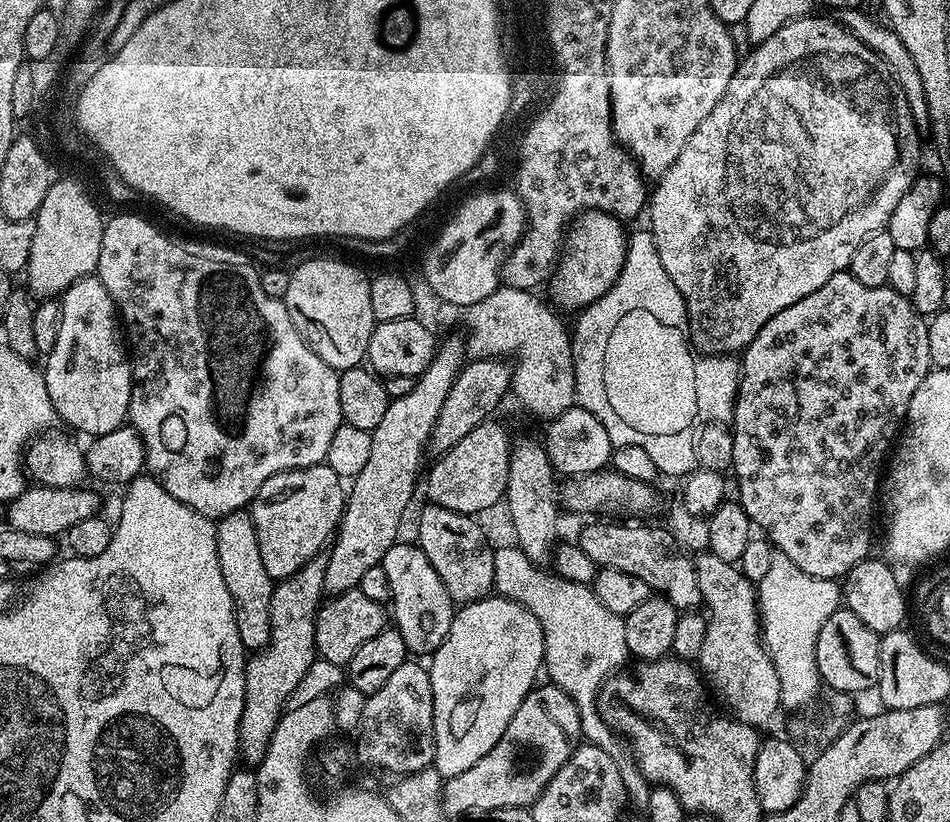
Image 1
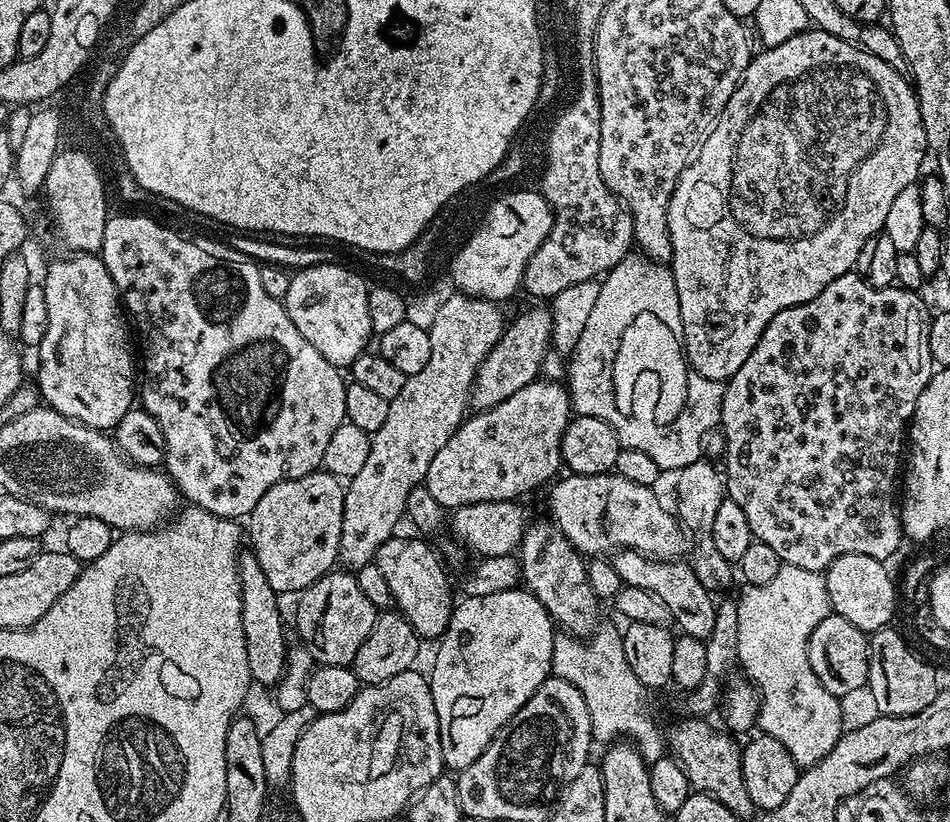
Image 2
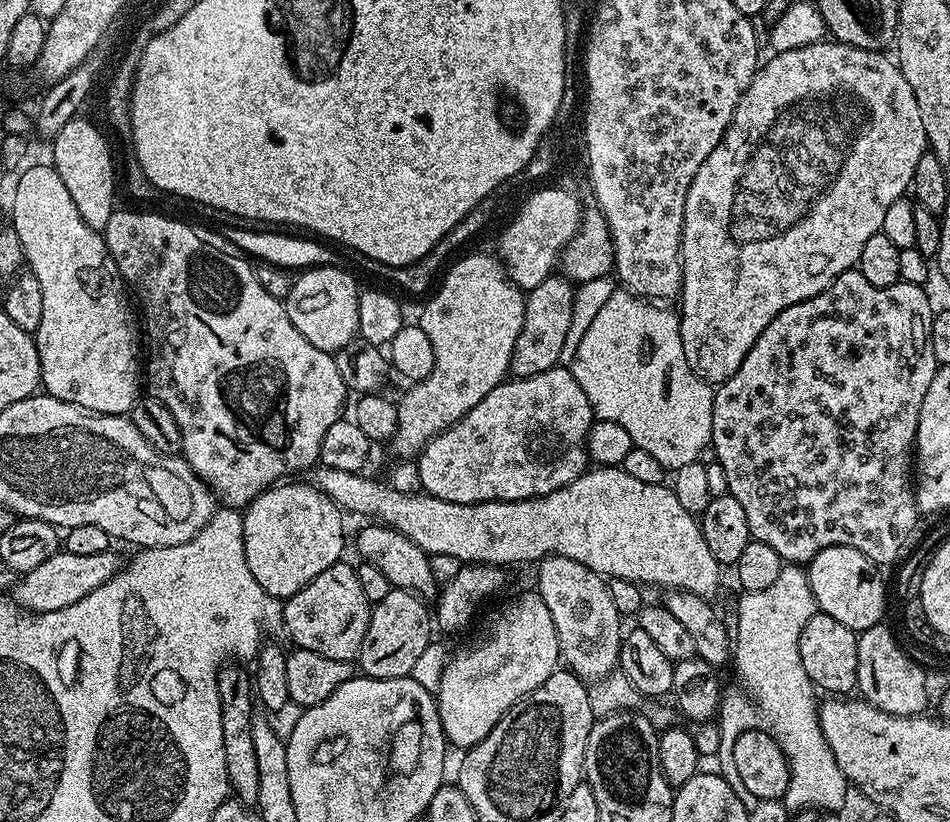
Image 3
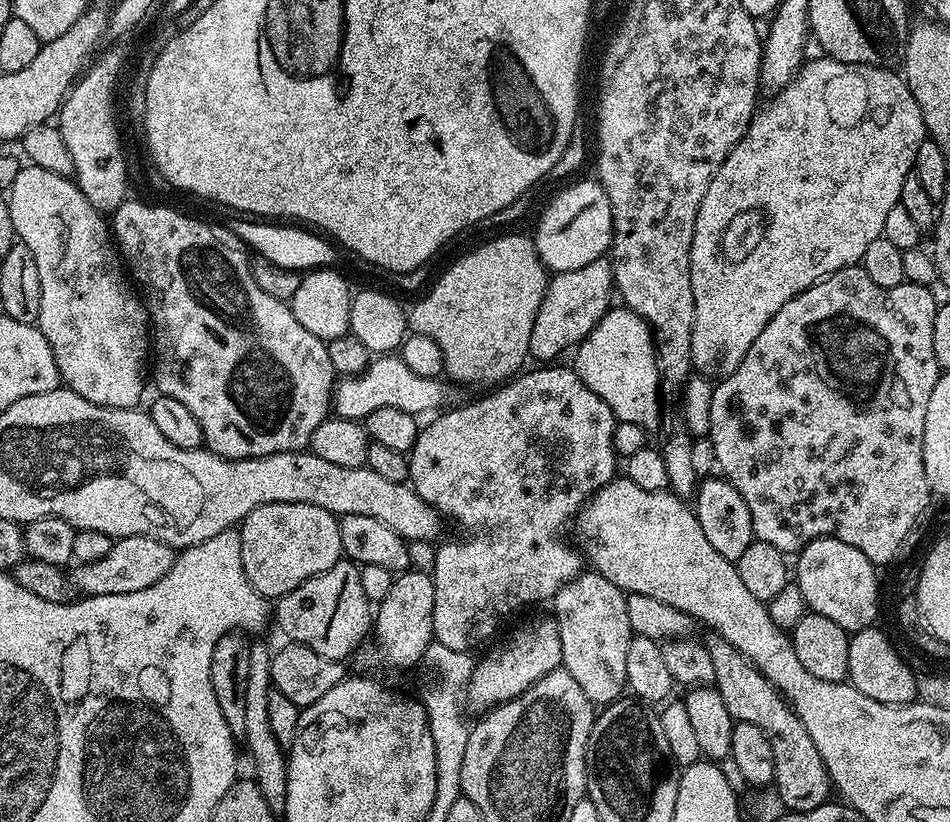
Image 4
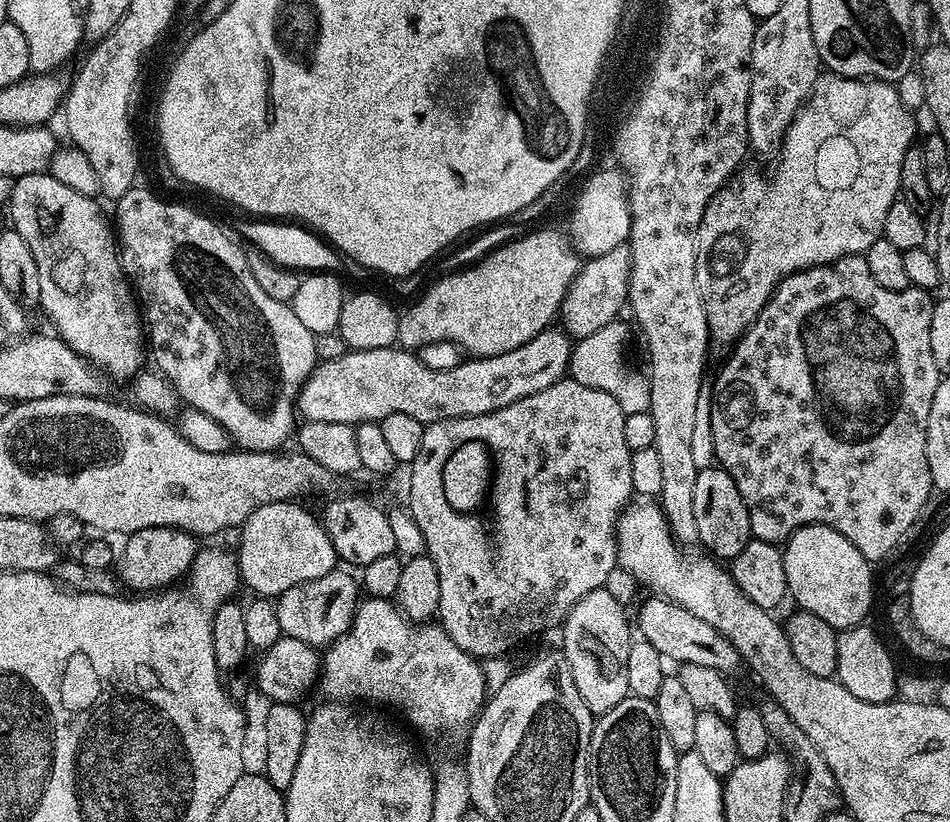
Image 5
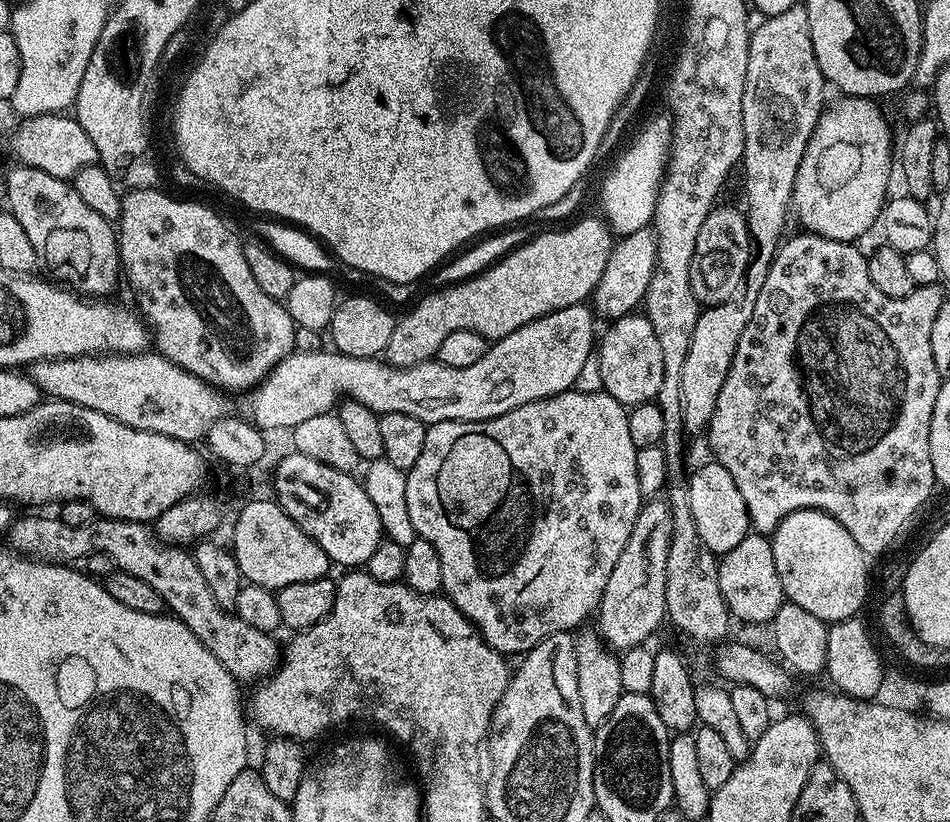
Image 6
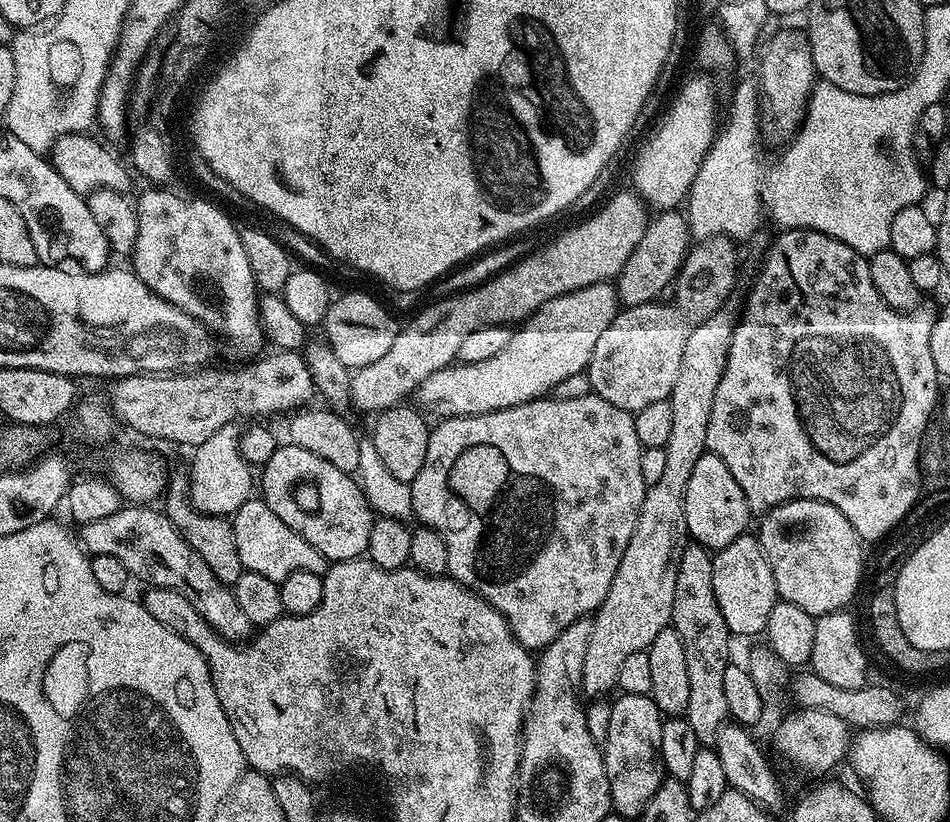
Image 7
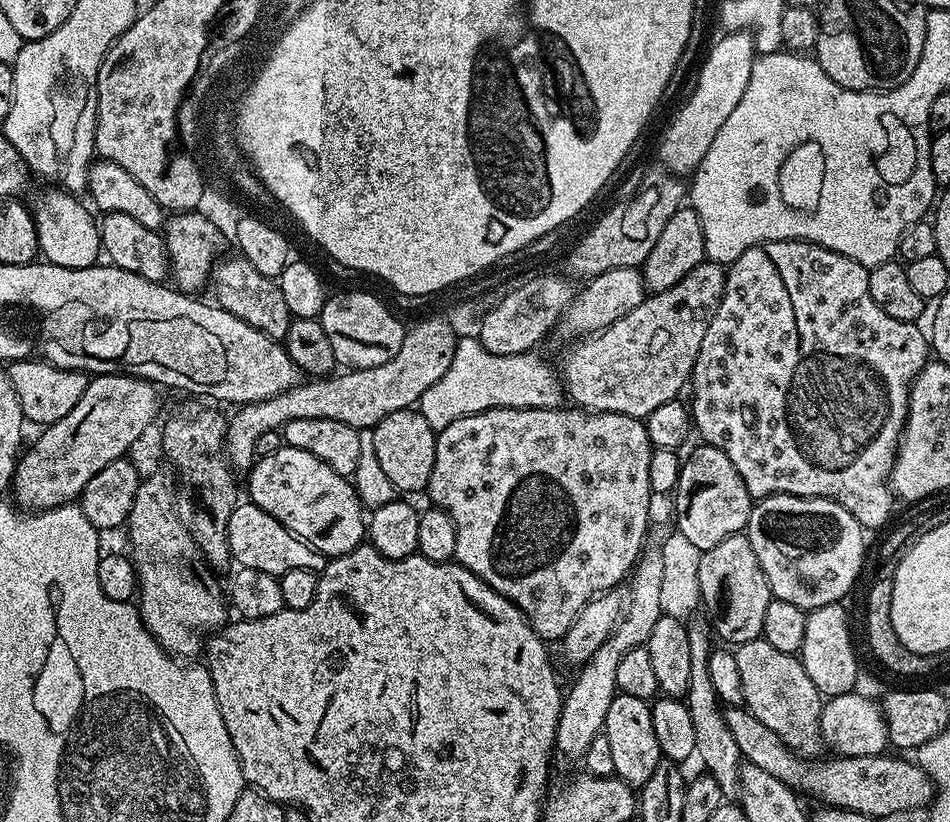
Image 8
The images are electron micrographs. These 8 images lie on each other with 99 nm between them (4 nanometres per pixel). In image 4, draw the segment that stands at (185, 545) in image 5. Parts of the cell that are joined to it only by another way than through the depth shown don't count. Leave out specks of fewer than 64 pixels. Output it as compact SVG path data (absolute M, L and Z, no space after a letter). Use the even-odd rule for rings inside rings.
M121 536L110 546L110 554L93 564L76 564L70 575L77 593L84 596L134 594L134 590L146 590L146 586L154 586L158 578L168 573L176 558L177 553L166 542L149 536Z

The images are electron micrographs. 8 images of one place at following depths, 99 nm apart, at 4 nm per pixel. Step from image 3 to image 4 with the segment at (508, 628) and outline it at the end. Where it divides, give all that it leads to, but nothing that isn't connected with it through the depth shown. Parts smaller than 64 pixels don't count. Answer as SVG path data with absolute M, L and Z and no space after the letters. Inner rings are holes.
M551 615L540 616L537 620L528 620L512 637L508 640L505 648L496 648L489 656L484 656L473 667L471 676L466 680L466 700L472 703L479 710L491 710L497 704L505 704L507 700L513 700L514 697L520 696L534 682L552 672L554 669L561 667L562 664L562 642L560 641L560 627L557 626L555 619Z

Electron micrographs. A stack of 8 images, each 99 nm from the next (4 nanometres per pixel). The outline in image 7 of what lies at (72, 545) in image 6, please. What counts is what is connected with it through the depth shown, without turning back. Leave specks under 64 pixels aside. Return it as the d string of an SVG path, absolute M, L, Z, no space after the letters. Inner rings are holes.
M122 506L106 518L79 525L78 539L80 547L89 557L98 554L110 554L126 566L129 577L145 580L145 585L154 588L178 590L198 614L206 620L222 638L233 642L244 642L253 635L254 626L246 613L239 608L229 585L218 582L210 566L202 562L200 555L190 550L190 542L178 534L174 522L164 511L156 506Z

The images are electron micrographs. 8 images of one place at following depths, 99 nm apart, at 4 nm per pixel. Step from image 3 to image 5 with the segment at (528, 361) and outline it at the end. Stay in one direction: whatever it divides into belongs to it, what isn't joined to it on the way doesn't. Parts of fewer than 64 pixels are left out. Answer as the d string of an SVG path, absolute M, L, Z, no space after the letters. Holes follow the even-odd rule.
M627 243L619 244L617 248L601 256L585 259L560 307L558 320L563 331L569 337L581 340L594 334L594 330L602 330L602 326L613 323L619 317L616 315L625 311L629 286L630 250Z

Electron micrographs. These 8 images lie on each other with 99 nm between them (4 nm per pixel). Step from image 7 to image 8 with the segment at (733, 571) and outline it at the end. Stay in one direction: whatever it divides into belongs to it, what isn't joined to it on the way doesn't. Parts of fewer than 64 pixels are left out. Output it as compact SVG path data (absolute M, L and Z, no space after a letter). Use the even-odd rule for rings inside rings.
M747 535L731 536L718 542L718 546L710 546L710 550L701 552L701 562L698 567L698 586L703 607L708 607L712 615L711 627L715 635L720 636L725 645L735 646L763 637L766 622L766 606L773 600L772 587L768 584L762 566L758 566L758 554L754 554L754 546L750 546Z

